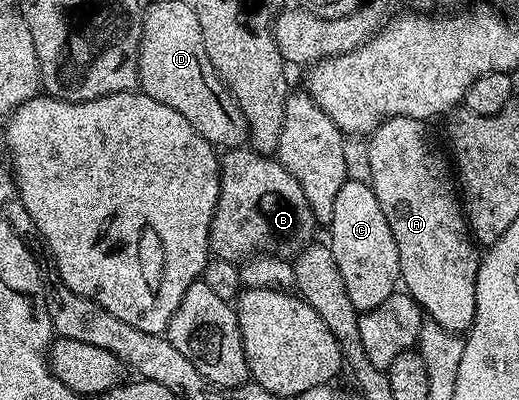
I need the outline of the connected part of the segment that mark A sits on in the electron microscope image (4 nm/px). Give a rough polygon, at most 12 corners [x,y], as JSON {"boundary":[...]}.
{"boundary":[[429,126],[367,138],[400,281],[435,324],[472,328],[482,257]]}

